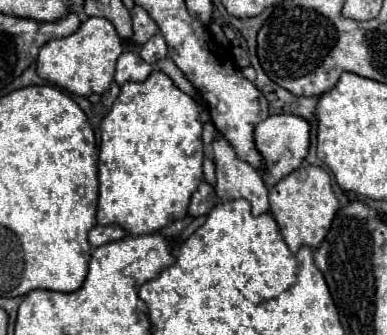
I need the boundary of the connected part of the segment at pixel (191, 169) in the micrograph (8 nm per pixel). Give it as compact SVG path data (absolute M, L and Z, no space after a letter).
M155 69L141 83L125 83L109 115L101 123L98 158L99 193L97 223L121 225L129 235L157 233L165 225L187 215L189 199L203 179L203 141L197 101L175 87L175 83Z

